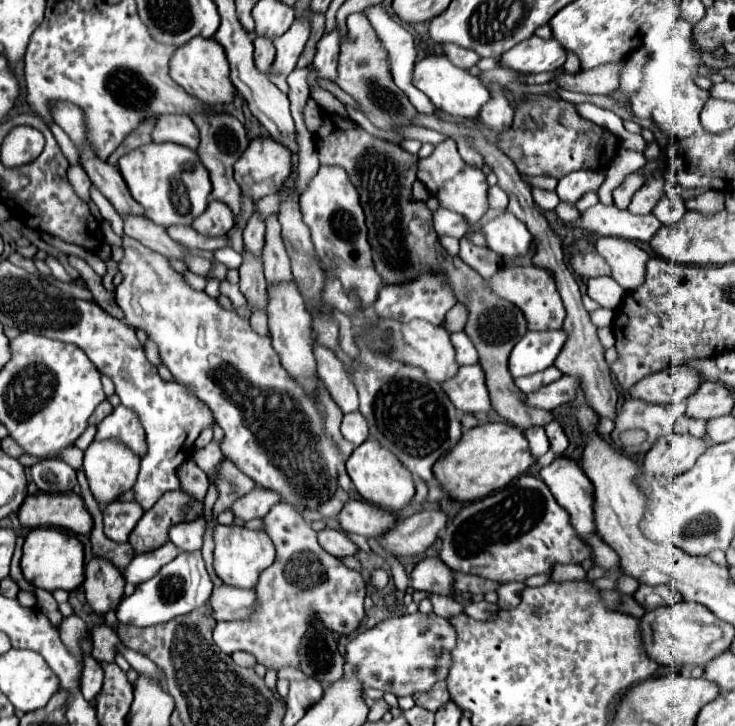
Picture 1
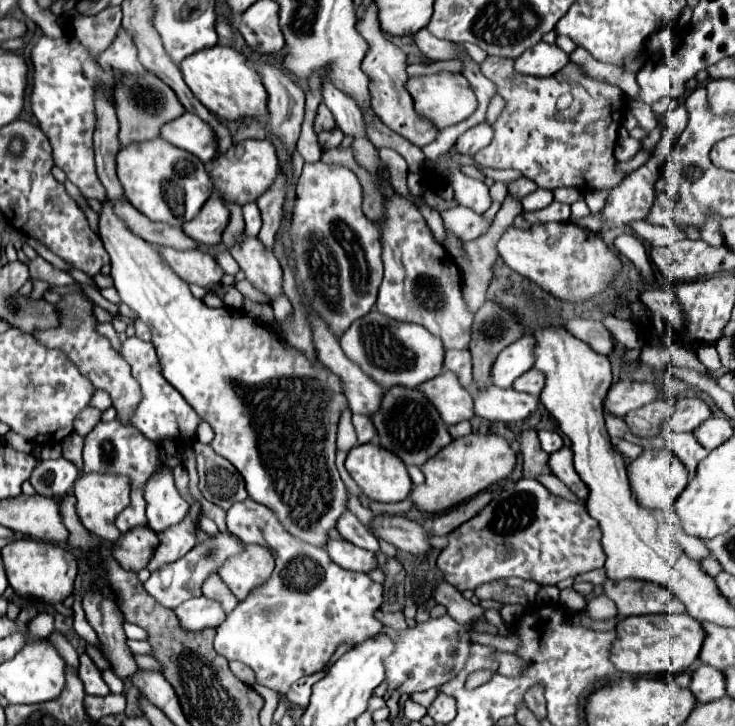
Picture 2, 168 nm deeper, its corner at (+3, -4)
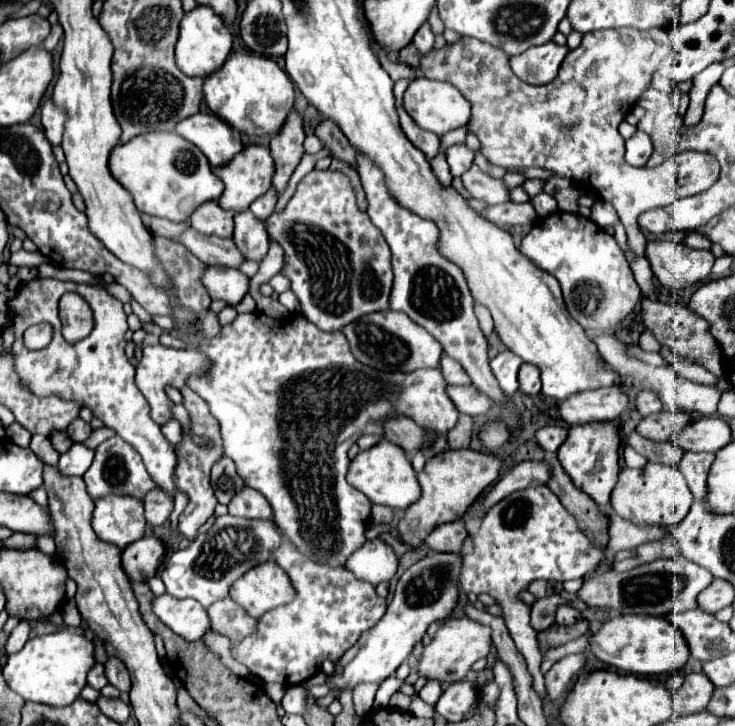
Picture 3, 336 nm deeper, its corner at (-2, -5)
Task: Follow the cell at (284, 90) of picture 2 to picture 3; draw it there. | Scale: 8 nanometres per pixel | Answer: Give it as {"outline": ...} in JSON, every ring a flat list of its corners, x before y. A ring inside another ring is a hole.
{"outline":[[296,110,290,112,284,128,272,136,270,140,270,154,274,158,276,170,272,176,272,184,276,186,278,192,282,192,298,166,300,158,304,156,304,130,302,130,302,118,296,114]]}

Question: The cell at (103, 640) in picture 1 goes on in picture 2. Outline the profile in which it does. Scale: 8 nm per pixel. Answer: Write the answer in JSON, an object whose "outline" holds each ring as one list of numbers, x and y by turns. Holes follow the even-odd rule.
{"outline":[[111,669,103,671,103,681,109,685,111,693,121,693,121,691,123,691,123,681,121,681]]}

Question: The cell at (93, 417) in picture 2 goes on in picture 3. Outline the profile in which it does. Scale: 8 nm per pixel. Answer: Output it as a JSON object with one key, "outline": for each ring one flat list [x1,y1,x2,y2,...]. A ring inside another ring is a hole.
{"outline":[[76,418,76,420,68,426,66,432,68,432,68,436,72,438,72,442,84,442,84,440,90,436,92,428,90,428,90,424,84,422,82,418]]}

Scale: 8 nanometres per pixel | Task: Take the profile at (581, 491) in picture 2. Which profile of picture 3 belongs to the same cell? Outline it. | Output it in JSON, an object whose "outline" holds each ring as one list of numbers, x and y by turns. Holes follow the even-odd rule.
{"outline":[[620,418,608,422,590,422,584,426,572,426,568,438,558,448,558,460,568,472,576,488,586,492,598,506,606,506,610,492,618,480,618,448,620,448]]}

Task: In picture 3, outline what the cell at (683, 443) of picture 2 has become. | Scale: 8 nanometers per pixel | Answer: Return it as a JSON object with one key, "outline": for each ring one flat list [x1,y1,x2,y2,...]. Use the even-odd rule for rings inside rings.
{"outline":[[684,452,684,458,680,462,680,472,684,474,688,488,692,492,692,496,700,502,706,500,706,478,708,478,708,470,714,462,714,454,712,452]]}

